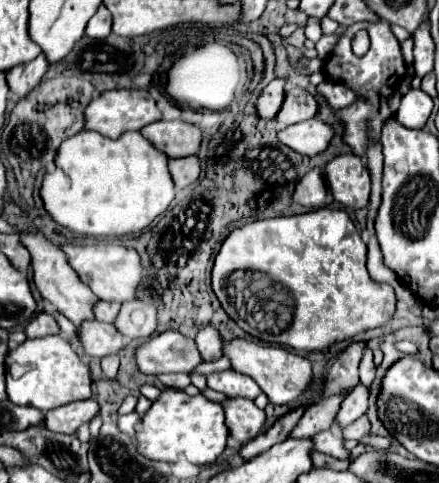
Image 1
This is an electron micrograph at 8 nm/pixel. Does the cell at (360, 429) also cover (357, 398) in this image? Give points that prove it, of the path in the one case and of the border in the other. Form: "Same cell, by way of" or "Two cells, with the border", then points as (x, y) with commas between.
Two cells, with the border (342, 429), (346, 428), (347, 426), (350, 426), (355, 420), (358, 420), (361, 416), (365, 415)

